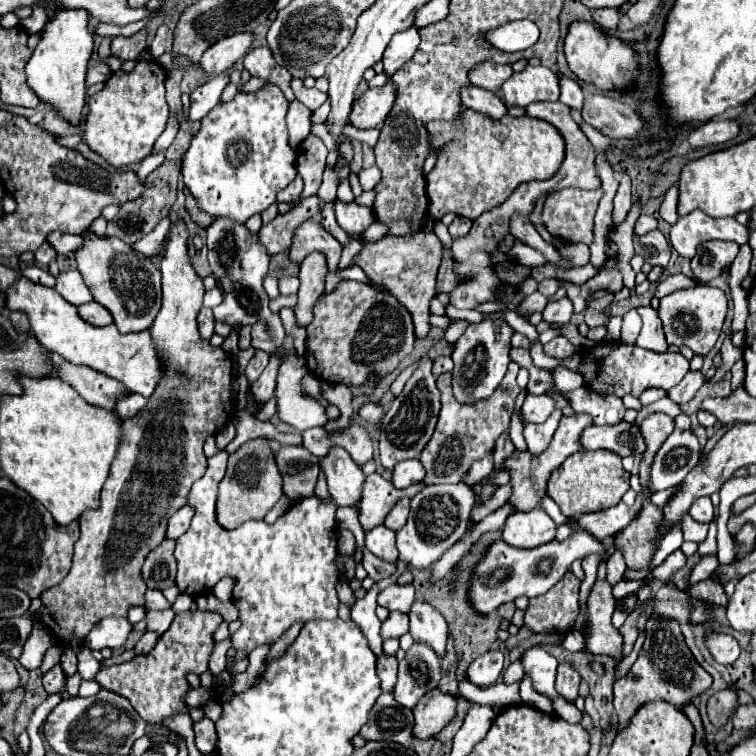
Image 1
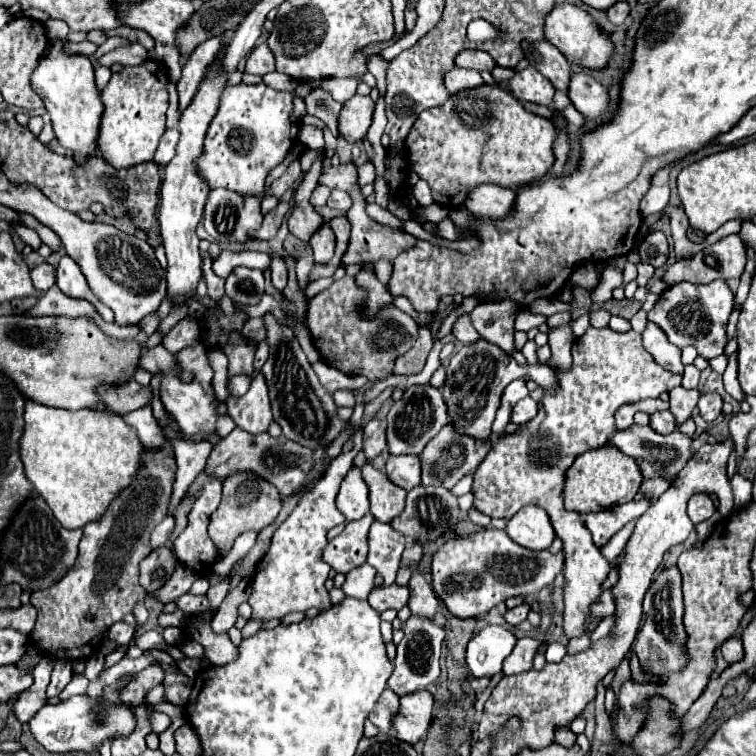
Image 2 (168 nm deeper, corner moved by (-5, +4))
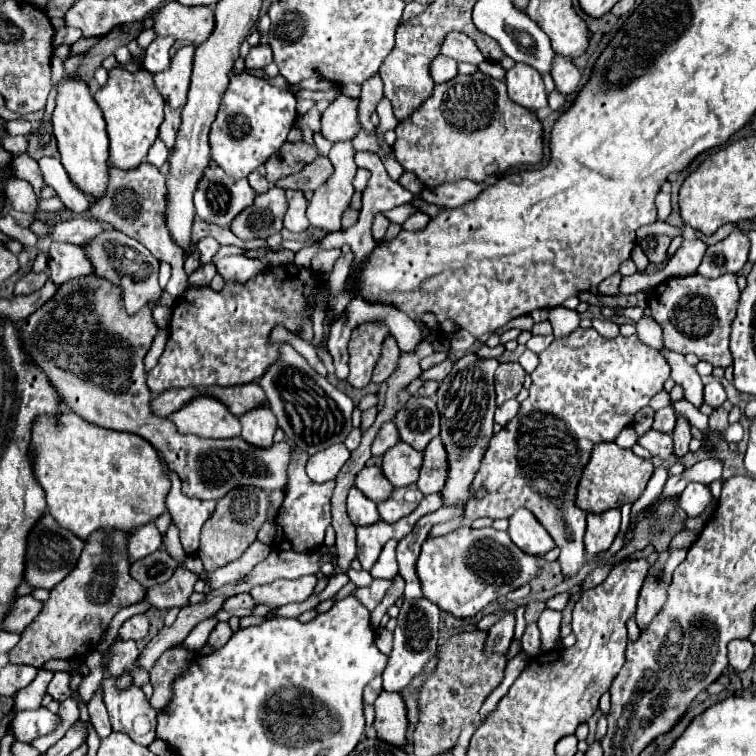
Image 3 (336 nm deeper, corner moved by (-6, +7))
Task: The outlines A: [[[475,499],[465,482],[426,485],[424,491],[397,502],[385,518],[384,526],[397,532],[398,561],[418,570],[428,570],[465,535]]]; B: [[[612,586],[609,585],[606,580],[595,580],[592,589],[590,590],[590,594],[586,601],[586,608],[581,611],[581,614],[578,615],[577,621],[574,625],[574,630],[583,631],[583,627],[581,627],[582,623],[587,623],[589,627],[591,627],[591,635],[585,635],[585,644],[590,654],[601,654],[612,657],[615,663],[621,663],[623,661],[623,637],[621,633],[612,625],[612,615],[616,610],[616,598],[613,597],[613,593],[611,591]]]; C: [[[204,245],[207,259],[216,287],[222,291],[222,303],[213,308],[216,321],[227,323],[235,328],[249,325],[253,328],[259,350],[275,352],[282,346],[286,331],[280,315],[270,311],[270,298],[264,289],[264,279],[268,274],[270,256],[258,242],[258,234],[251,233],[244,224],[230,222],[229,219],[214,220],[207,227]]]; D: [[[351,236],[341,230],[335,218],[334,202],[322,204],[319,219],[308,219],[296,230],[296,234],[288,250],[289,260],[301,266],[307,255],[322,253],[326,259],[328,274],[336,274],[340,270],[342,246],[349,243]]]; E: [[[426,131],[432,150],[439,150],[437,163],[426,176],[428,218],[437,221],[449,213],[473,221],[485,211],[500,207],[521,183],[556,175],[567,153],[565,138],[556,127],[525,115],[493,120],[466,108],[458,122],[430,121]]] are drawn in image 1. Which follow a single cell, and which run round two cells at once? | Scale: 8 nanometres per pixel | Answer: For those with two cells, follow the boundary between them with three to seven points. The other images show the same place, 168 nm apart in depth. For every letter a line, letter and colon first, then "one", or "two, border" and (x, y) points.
A: two, border (410, 498), (406, 523), (397, 532)
B: one
C: one
D: two, border (319, 219), (320, 224), (342, 245)
E: one

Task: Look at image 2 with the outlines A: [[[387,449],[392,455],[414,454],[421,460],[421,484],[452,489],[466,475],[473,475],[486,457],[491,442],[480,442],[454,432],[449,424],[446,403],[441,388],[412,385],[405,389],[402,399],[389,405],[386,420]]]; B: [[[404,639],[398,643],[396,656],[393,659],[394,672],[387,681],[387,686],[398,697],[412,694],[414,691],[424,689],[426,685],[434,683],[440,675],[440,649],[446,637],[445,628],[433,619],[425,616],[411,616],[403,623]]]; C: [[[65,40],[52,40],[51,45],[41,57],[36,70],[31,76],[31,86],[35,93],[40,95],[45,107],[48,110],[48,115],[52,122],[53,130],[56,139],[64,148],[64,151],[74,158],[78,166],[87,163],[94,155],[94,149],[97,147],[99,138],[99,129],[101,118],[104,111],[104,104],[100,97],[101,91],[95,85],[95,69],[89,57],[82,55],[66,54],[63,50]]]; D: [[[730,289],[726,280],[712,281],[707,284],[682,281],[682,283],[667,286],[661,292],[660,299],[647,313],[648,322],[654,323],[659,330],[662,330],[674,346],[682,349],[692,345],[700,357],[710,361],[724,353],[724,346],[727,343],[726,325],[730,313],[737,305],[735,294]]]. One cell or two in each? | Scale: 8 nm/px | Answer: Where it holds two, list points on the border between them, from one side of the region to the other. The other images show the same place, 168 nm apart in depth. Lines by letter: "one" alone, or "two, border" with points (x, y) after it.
A: two, border (448, 424), (425, 445), (419, 456)
B: one
C: one
D: one

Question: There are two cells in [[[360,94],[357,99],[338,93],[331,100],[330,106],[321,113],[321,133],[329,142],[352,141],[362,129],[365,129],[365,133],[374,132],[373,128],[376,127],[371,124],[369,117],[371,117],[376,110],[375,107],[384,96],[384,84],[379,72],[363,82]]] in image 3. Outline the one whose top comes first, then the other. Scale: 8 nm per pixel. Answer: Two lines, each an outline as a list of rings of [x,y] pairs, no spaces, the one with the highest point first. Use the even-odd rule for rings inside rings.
[[[379,72],[363,82],[360,94],[358,98],[360,100],[359,123],[361,123],[362,129],[365,129],[365,133],[374,132],[373,128],[376,127],[371,124],[369,117],[371,117],[376,110],[375,107],[384,96],[384,84]]]
[[[338,93],[320,115],[321,133],[324,138],[333,143],[352,141],[362,130],[359,123],[359,103],[357,98]]]

